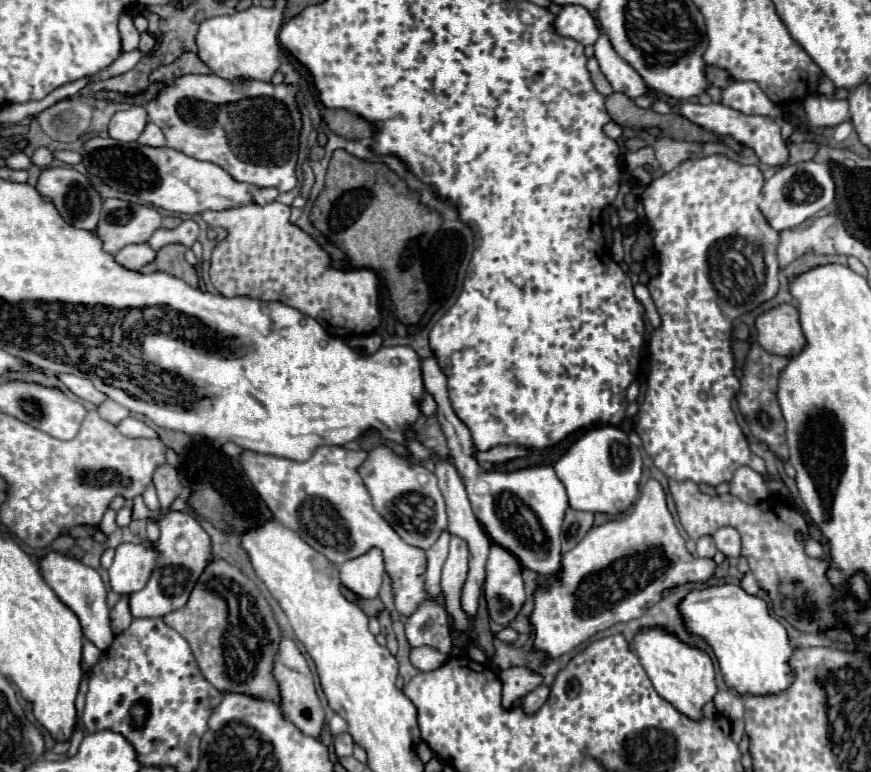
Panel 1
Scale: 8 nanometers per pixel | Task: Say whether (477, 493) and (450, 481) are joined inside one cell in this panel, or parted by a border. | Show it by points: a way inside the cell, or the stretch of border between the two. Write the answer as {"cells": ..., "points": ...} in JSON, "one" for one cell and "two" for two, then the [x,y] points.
{"cells":"two","points":[[453,463],[463,479],[475,516],[483,525],[493,544]]}

